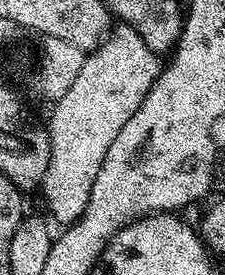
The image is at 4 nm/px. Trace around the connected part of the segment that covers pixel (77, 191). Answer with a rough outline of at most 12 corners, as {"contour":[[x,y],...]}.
{"contour":[[114,24],[52,106],[39,189],[83,215],[162,58]]}

